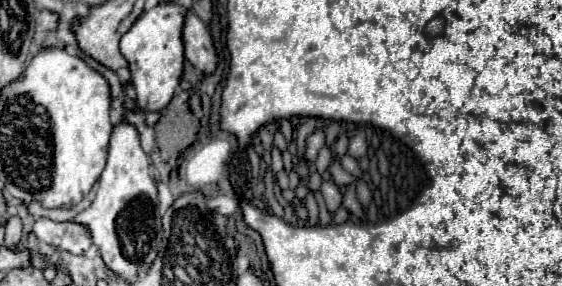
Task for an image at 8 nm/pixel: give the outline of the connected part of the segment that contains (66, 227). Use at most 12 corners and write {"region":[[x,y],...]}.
{"region":[[39,218],[33,234],[59,250],[85,254],[91,234],[81,224]]}

